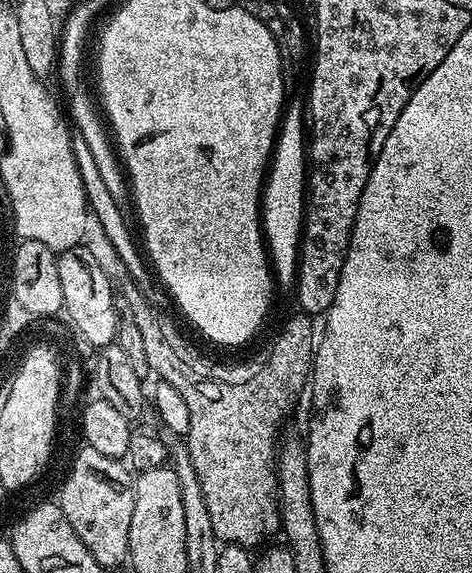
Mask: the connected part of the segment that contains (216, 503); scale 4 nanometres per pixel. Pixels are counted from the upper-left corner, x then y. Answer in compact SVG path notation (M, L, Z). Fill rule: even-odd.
M127 285L124 291L121 291L121 297L125 301L129 301L129 309L133 309L133 318L137 323L138 332L141 333L142 344L145 345L145 354L148 358L150 370L162 382L173 385L173 389L177 389L177 393L181 393L181 397L185 397L185 405L189 409L189 429L185 436L185 446L189 453L189 461L193 463L193 473L197 473L197 481L201 483L201 493L205 499L205 509L209 509L209 521L213 525L213 533L216 540L220 544L236 543L238 547L246 547L255 549L258 543L266 544L271 534L278 532L281 527L279 518L279 473L277 470L277 444L280 442L281 434L279 435L279 426L283 423L283 418L291 411L291 406L295 403L295 398L299 394L304 394L305 388L309 383L311 373L311 361L313 358L313 348L316 346L317 339L313 334L311 336L312 320L302 313L295 313L295 316L284 325L279 331L279 336L268 345L264 351L256 353L252 359L247 359L244 363L214 363L211 359L206 359L203 355L198 355L189 344L183 340L181 332L175 328L175 323L167 315L162 315L153 304L147 303L148 296L140 291L134 285Z

